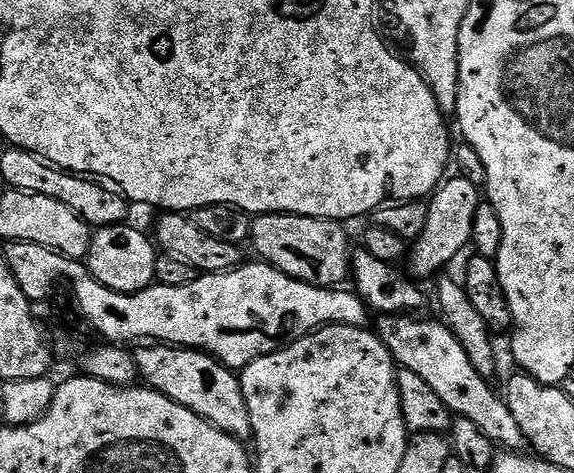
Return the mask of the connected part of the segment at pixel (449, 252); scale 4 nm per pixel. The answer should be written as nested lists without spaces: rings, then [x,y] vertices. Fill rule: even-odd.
[[[460,177],[451,179],[428,200],[427,225],[415,241],[414,247],[417,248],[413,251],[413,267],[421,275],[436,276],[441,273],[436,271],[443,270],[464,247],[468,248],[473,238],[477,211],[483,202],[482,192],[471,185],[471,181]]]

